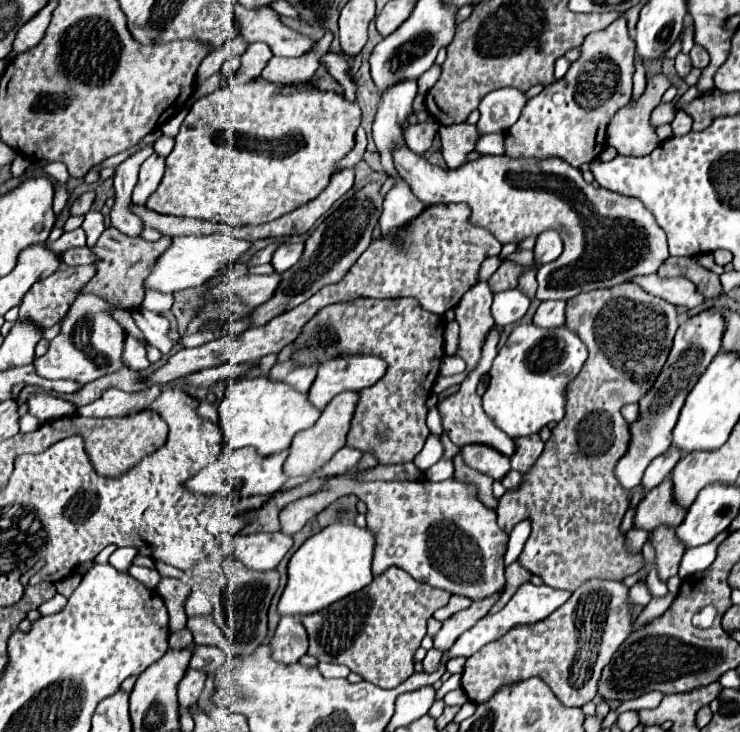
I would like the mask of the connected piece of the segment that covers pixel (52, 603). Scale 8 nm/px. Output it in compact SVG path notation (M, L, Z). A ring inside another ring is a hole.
M56 593L52 599L44 601L44 603L38 607L38 611L40 612L40 615L56 614L65 607L66 603L67 599L60 593Z

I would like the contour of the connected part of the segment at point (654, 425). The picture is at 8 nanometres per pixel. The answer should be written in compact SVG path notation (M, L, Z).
M702 311L678 327L672 351L668 355L668 361L662 367L662 373L654 381L652 389L638 403L640 415L634 423L630 423L628 451L624 457L620 457L620 461L614 467L614 475L616 475L618 483L624 487L624 491L632 493L640 485L642 473L650 465L650 461L656 459L658 455L662 455L670 447L670 443L672 443L670 433L678 421L680 409L682 409L688 393L700 379L700 375L706 371L706 367L710 365L714 355L720 351L722 333L724 333L724 319L712 311Z

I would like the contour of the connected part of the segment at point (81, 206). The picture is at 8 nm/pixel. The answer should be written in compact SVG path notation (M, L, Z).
M92 191L80 195L80 197L72 203L72 207L70 207L70 215L84 215L86 211L90 211L92 201L94 201L94 193L92 193Z

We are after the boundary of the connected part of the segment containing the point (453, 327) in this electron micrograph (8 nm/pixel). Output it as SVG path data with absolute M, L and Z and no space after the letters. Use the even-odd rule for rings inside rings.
M448 321L446 323L446 333L444 333L444 349L446 349L446 355L454 355L456 343L458 343L458 323L456 321Z

